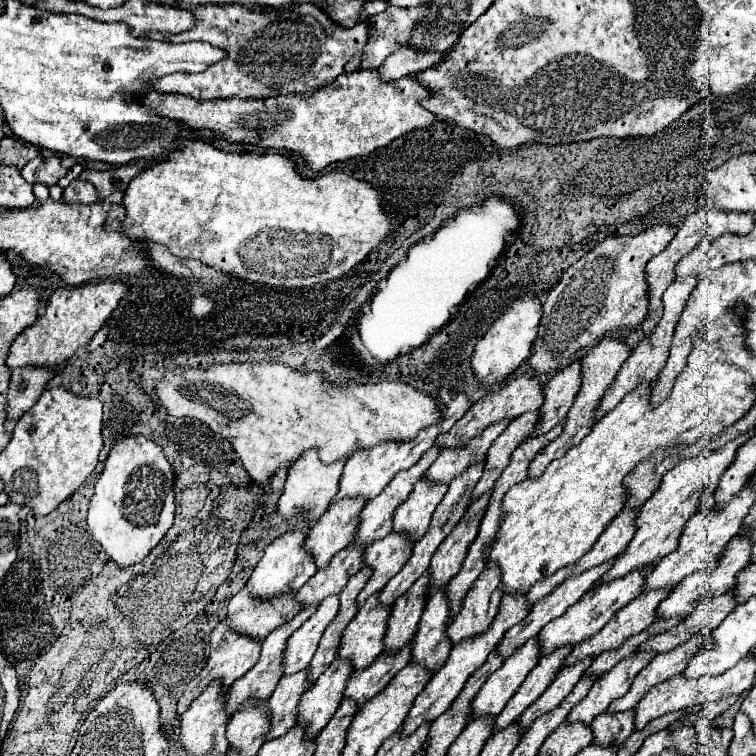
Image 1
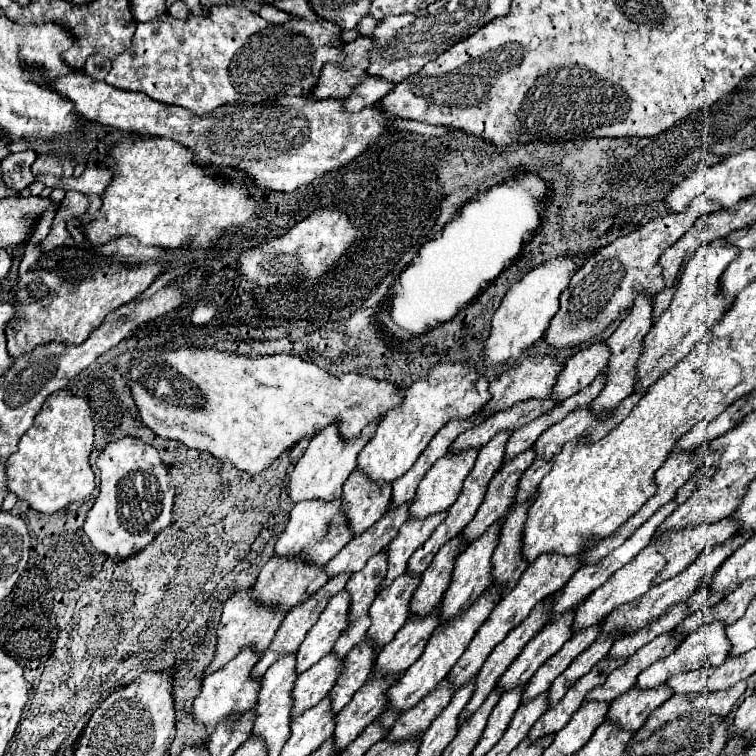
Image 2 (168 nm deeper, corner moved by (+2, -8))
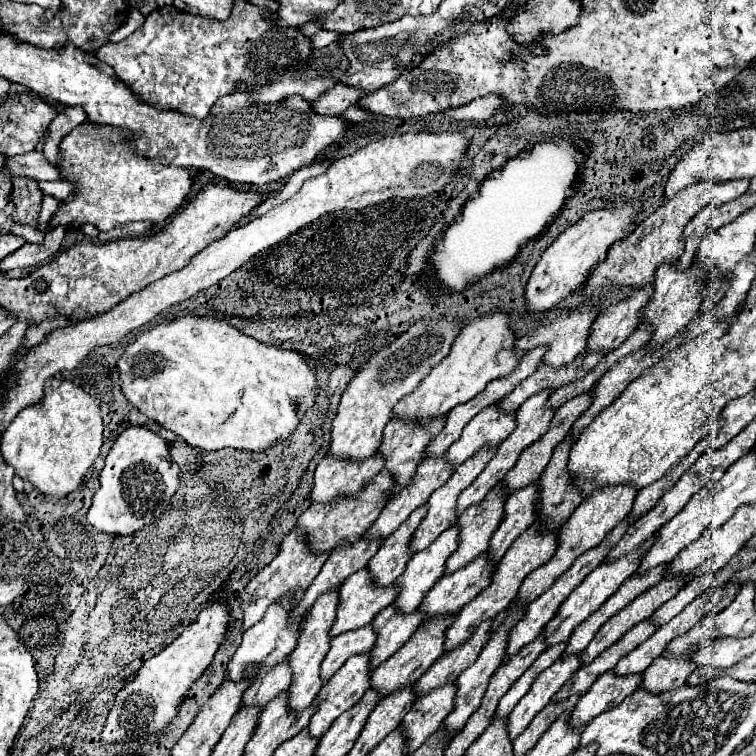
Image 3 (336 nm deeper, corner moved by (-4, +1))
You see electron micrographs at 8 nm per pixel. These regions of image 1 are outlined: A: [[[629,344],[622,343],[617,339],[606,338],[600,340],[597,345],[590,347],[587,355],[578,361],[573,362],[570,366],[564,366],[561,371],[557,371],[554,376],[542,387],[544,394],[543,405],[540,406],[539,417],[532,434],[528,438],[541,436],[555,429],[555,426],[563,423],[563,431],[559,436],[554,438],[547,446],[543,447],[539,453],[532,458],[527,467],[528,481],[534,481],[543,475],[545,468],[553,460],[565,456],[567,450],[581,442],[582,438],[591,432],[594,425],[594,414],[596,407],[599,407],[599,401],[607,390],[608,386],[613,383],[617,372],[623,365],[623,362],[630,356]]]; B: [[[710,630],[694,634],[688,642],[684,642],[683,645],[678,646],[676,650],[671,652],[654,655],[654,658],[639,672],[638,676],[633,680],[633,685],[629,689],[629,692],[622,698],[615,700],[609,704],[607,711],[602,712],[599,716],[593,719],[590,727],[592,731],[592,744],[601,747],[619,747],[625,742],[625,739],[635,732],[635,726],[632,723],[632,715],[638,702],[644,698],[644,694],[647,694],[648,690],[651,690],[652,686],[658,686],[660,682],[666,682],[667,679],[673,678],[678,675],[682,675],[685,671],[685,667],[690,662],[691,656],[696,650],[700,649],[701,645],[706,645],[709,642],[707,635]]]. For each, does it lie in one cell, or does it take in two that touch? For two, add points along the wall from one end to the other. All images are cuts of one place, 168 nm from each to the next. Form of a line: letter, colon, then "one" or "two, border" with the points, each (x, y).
A: two, border (579, 360), (579, 386), (563, 419), (563, 423)
B: two, border (605, 711), (617, 713), (630, 710), (632, 712)

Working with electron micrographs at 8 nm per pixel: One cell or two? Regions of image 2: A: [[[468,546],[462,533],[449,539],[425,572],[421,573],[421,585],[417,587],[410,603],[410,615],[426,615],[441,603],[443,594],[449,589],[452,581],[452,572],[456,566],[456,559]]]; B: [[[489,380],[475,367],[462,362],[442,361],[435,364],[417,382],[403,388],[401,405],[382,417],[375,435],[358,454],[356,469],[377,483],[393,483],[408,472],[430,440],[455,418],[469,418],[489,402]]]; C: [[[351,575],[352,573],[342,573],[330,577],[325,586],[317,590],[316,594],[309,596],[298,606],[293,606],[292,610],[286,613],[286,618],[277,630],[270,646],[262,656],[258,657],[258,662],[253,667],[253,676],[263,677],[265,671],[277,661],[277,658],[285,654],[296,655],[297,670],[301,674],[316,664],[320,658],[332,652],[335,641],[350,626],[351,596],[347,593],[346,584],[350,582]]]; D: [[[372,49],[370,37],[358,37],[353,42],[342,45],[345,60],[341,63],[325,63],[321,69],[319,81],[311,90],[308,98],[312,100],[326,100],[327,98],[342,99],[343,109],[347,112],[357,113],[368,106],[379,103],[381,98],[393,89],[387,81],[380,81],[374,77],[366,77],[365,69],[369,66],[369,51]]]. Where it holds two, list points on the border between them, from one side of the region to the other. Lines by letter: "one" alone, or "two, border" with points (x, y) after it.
A: one
B: one
C: two, border (345, 589), (341, 589), (326, 604), (315, 623), (304, 635), (296, 654)
D: two, border (366, 77), (359, 81), (342, 99)

